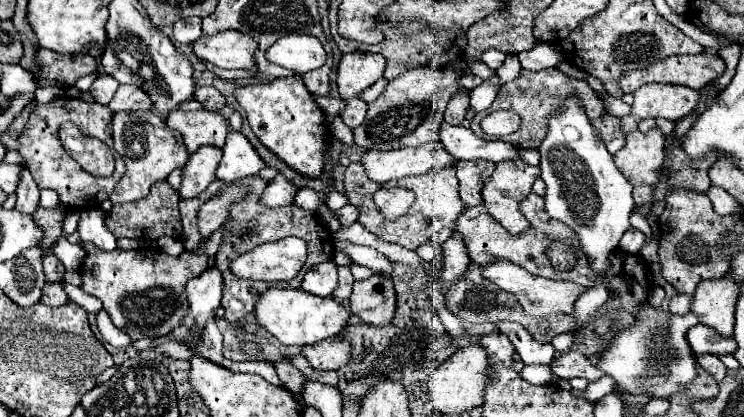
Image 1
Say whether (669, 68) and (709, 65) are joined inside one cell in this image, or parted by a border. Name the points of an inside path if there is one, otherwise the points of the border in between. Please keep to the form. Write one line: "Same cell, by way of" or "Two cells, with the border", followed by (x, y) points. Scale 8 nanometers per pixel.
Same cell, by way of (690, 64), (709, 64)

